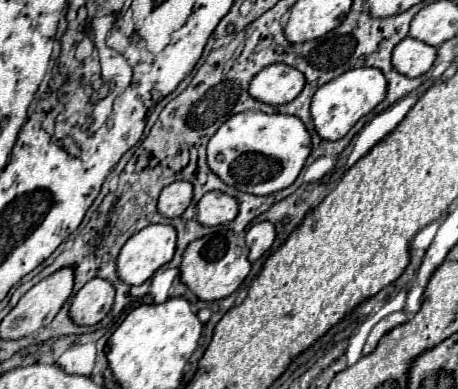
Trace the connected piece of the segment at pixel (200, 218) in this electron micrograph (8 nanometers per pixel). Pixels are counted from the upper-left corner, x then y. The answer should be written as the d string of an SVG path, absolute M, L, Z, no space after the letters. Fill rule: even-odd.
M207 192L197 202L197 222L203 226L219 226L231 222L239 212L239 204L233 196L223 192Z

